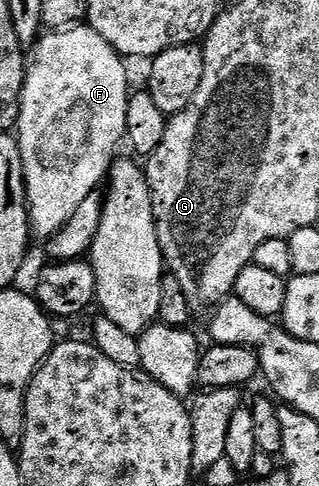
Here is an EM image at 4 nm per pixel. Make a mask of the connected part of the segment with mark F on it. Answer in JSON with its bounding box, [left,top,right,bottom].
[18,25,130,237]

